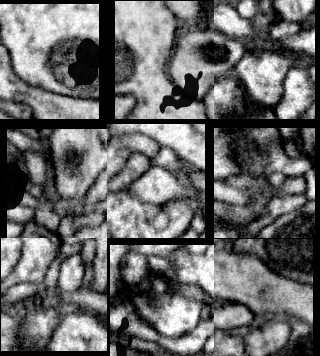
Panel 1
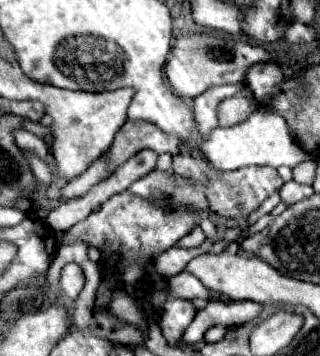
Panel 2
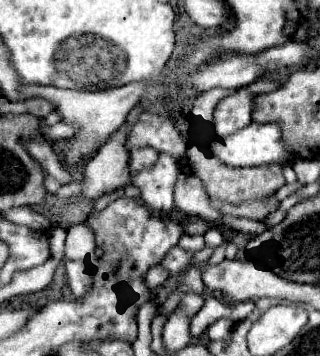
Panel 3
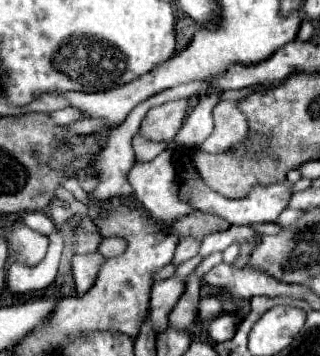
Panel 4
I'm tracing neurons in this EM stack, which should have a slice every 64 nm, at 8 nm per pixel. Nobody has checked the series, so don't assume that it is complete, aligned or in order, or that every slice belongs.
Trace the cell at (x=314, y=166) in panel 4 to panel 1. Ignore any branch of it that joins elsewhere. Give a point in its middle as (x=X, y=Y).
(x=297, y=185)

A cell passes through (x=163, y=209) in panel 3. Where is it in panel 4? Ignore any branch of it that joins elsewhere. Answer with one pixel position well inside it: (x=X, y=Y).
(x=156, y=185)

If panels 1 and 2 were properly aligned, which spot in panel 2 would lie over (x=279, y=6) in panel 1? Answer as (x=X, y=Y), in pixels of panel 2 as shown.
(x=285, y=6)

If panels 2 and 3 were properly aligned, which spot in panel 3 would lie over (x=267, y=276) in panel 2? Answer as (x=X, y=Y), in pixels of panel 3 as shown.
(x=267, y=276)

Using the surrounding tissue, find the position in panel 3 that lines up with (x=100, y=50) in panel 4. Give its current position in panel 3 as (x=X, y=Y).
(x=100, y=50)

